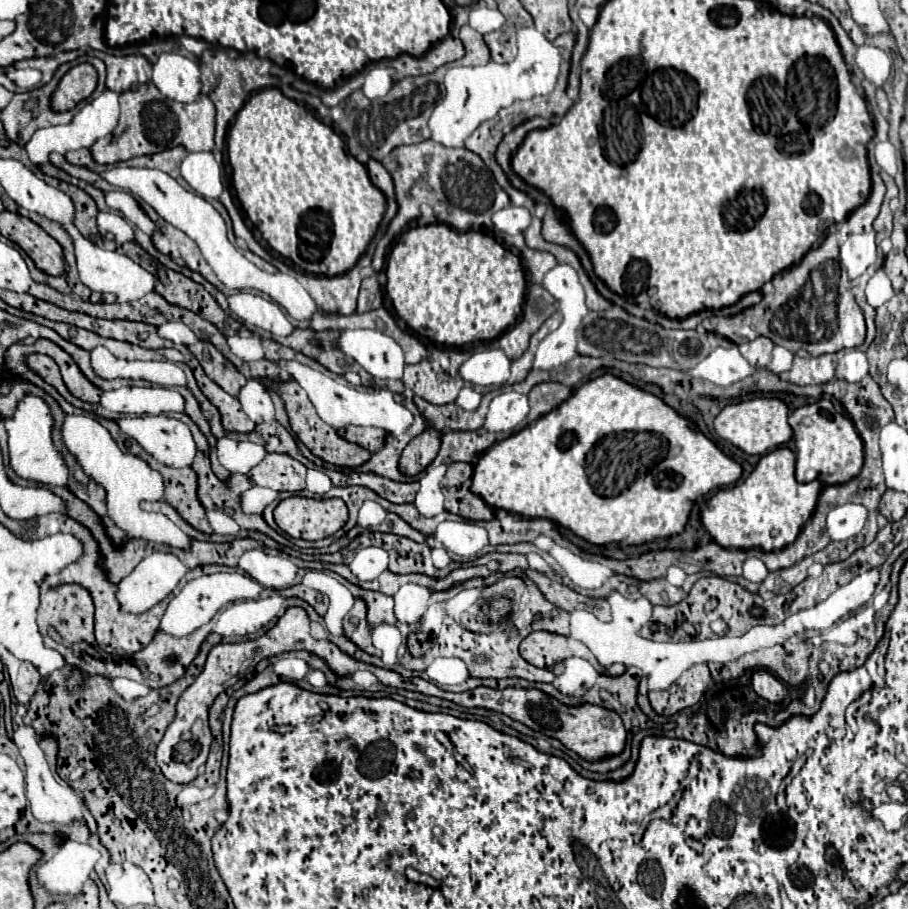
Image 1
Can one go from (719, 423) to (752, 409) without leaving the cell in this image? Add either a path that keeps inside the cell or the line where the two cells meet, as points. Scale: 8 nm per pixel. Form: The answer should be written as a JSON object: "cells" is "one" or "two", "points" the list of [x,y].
{"cells":"one","points":[[735,409]]}

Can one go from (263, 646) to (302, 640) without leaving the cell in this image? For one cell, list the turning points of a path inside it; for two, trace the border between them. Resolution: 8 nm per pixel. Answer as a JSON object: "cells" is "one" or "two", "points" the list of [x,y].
{"cells":"one","points":[[289,637]]}

